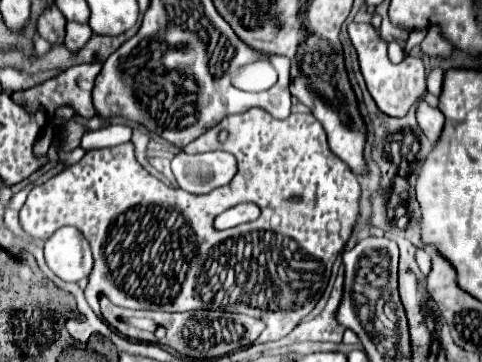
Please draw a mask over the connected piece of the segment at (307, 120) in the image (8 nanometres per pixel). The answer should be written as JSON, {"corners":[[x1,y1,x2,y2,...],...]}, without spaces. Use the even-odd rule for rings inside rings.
{"corners":[[256,107,222,119,216,127,192,143,192,151,196,153,216,149,230,151,230,147,238,161,238,173,228,185,206,195,192,195,182,189,168,187,152,177,138,165,132,143,90,149,78,163,66,167,62,173,54,175,42,185,36,185,28,193,28,199,20,209,20,223,32,239,46,241,64,225,76,227,86,237,92,247,94,269,84,295,94,311,98,307,98,295,106,295,118,307,150,311,234,307,234,313,244,313,244,307,254,307,254,313,258,313,262,307,290,307,286,315,294,315,294,319,302,321,322,297,330,279,332,263,350,239,358,221,360,185,356,175,330,151,326,133,312,113,292,113,286,119,274,119],[220,131,228,131,226,141,218,139],[290,195,300,195,300,201,290,203],[242,201,256,203,262,211,260,217,252,223,238,225,236,229,216,231,212,227,214,215,220,215],[212,251,214,255,232,251,232,259,212,259]]}

